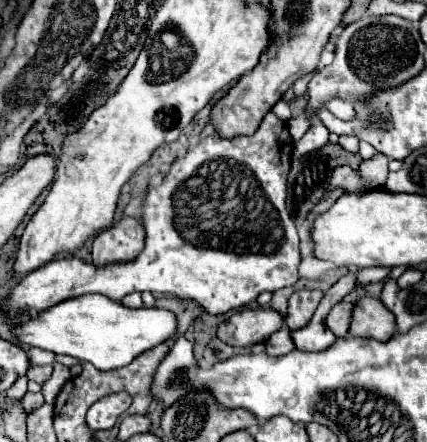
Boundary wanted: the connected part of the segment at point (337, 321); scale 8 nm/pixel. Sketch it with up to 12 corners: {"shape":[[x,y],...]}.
{"shape":[[346,301],[336,303],[326,327],[336,337],[346,337],[350,327],[350,309]]}

